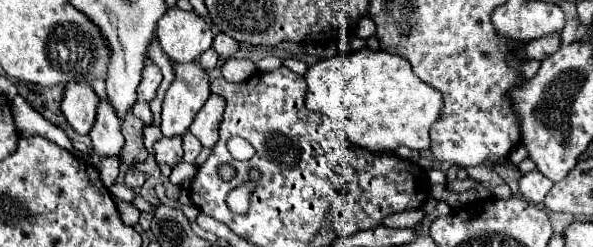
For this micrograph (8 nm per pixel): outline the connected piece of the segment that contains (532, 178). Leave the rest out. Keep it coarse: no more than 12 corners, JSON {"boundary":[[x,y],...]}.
{"boundary":[[539,170],[521,176],[519,194],[541,204],[553,182]]}

